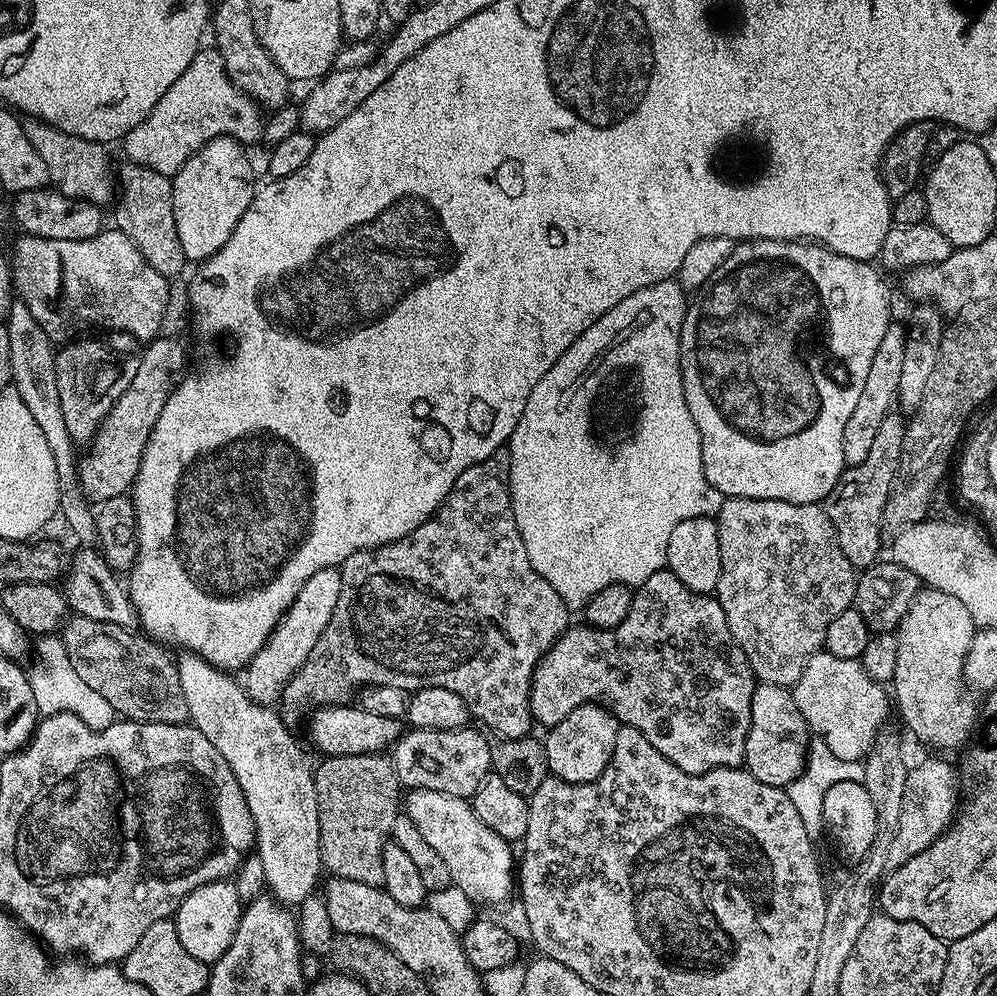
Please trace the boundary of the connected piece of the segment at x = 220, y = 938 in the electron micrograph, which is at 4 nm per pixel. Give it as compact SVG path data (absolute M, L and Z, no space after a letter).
M231 879L215 880L206 886L198 886L182 901L174 913L178 938L186 951L198 958L198 962L213 965L217 956L226 954L232 945L232 933L240 920L242 905L238 898L238 890Z

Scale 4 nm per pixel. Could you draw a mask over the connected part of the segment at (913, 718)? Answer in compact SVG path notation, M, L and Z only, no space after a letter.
M925 587L895 631L898 667L890 682L894 708L900 711L905 726L932 748L963 749L977 731L978 704L972 701L973 693L964 683L964 663L976 629L966 606L954 594Z

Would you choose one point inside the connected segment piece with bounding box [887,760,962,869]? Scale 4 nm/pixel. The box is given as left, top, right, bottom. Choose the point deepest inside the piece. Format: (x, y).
(929, 805)

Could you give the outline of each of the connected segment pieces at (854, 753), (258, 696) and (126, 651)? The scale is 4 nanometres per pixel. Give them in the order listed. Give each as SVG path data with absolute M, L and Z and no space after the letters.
M823 650L806 662L802 678L798 678L790 691L811 735L830 746L830 754L843 760L863 761L885 727L888 708L890 712L889 689L874 682L859 660L834 658L834 654Z
M339 567L320 570L306 582L306 586L302 586L302 590L298 590L294 602L276 623L276 629L268 635L262 650L258 650L258 654L254 654L254 658L248 663L248 677L243 678L242 684L251 700L265 706L275 705L279 701L290 678L294 678L302 662L306 662L310 650L314 650L318 638L322 638L326 622L330 622L330 614L334 614L334 606L338 606L338 594L341 590Z
M85 616L71 617L69 622L64 626L61 631L60 640L61 645L66 649L67 656L70 658L70 664L75 671L77 671L78 678L82 682L86 683L86 686L93 688L98 694L101 694L102 698L109 702L112 709L115 710L117 715L120 715L123 719L133 720L136 723L157 723L157 724L183 724L189 717L188 703L184 697L184 691L182 691L182 684L180 684L180 676L177 663L175 659L170 658L165 647L162 647L159 643L148 638L146 639L143 635L136 636L137 633L130 631L124 627L118 626L116 623L104 623L96 622L94 619L86 618Z

